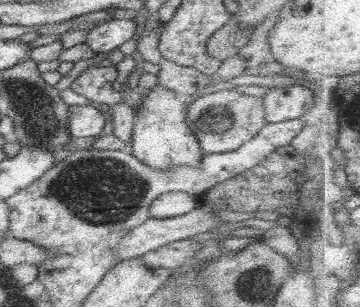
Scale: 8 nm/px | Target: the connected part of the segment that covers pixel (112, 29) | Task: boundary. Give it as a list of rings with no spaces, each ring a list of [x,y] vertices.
[[[106,19],[92,28],[84,43],[97,54],[110,52],[129,41],[137,32],[137,23],[133,19]]]

